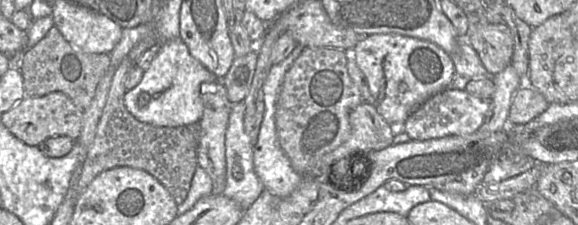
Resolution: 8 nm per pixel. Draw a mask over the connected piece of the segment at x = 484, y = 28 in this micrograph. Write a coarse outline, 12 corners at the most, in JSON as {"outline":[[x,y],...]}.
{"outline":[[503,22],[477,23],[466,39],[490,76],[511,64]]}

